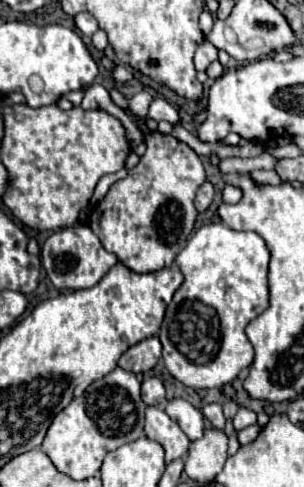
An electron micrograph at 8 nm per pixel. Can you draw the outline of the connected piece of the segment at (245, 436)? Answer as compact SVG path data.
M258 424L240 430L240 432L238 432L238 440L240 440L240 444L242 444L242 446L244 446L244 444L250 444L250 442L258 436L258 432L260 432L260 426L258 426Z

